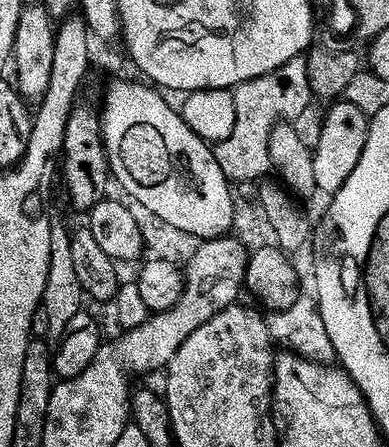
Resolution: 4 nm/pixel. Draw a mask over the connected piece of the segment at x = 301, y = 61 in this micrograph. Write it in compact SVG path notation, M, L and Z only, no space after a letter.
M305 55L291 57L286 64L272 70L262 77L252 78L249 81L240 82L233 89L235 100L235 128L240 130L240 122L252 122L256 126L256 134L264 138L264 154L269 152L269 133L279 123L280 116L290 120L292 116L300 115L312 102L312 90L309 87L307 76L307 62Z

